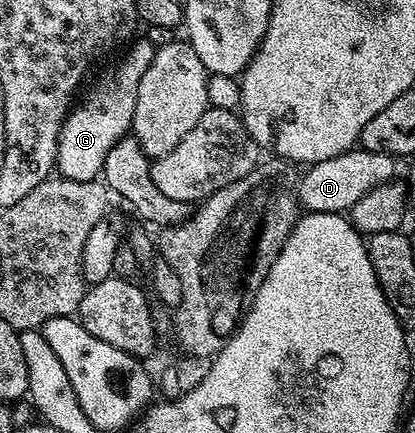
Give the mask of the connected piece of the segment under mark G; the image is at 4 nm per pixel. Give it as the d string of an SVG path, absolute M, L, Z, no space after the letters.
M146 39L132 40L122 50L123 58L108 73L101 74L87 94L84 92L78 98L77 104L59 128L55 156L58 176L74 181L93 181L102 174L111 148L131 133L133 111L137 111L137 86L141 83L141 75L149 71L149 63L153 63L155 50L156 47Z

